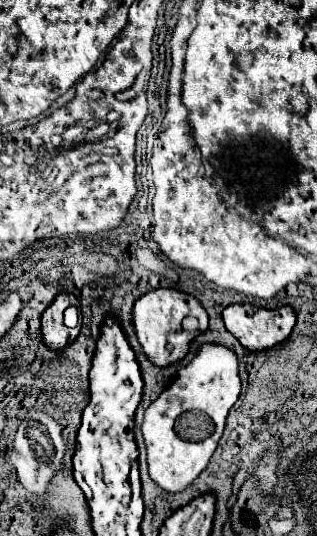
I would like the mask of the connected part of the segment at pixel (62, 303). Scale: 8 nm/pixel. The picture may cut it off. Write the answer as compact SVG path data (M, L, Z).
M60 293L52 301L52 305L42 313L42 337L44 343L48 343L48 347L52 349L64 349L70 341L78 337L74 329L68 329L64 325L64 311L70 303L78 305L78 299L70 293Z

